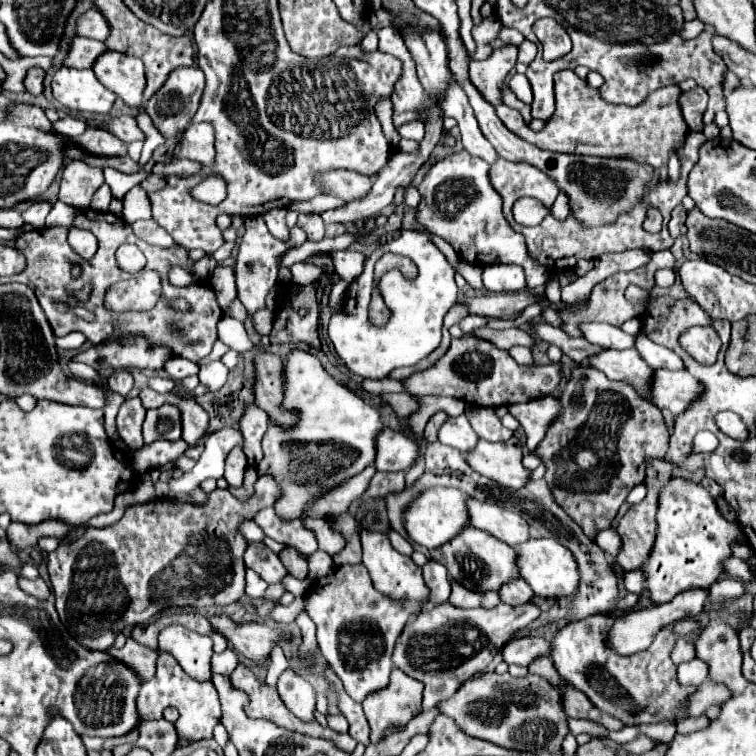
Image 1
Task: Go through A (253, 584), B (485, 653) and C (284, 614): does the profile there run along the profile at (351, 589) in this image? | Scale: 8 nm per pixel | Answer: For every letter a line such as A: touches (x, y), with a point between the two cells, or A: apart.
A: apart
B: touches (400, 632)
C: touches (304, 602)

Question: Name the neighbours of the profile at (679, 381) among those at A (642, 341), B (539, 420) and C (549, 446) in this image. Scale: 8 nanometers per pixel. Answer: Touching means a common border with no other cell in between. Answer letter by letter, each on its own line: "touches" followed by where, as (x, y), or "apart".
A: touches (668, 369)
B: apart
C: touches (656, 406)

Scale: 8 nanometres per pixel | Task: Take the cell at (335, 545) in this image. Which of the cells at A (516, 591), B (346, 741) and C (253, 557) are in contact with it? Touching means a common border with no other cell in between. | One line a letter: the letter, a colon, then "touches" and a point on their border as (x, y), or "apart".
A: apart
B: apart
C: apart

